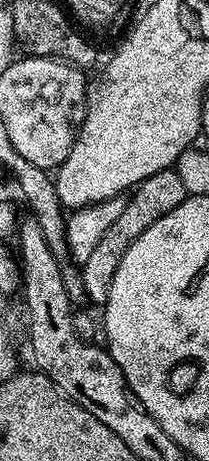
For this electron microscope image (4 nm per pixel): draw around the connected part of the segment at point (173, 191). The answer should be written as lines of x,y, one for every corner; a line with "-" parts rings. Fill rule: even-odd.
175,169
160,171
151,177
147,177
138,187
132,188
131,194
123,205
123,213
119,213
118,219
103,233
99,240
99,246
92,251
91,257
87,257
85,263
80,264
79,270
86,300
91,304
104,305
111,293
111,281
115,281
115,273
119,269
119,261
123,261
123,253
131,249
131,245
144,231
151,229
159,217
171,213
175,205
179,205
187,197
187,189
183,186
183,180

